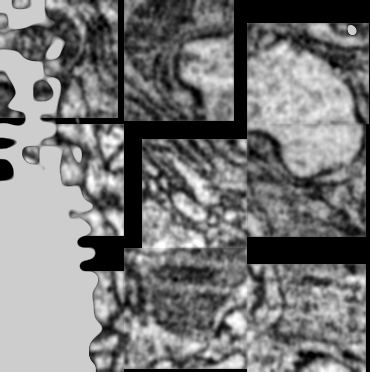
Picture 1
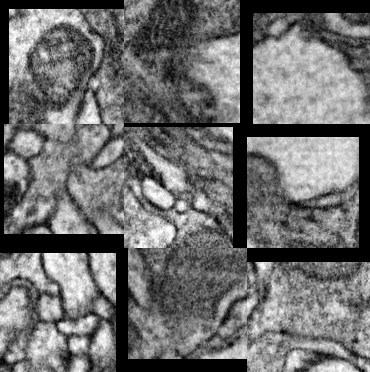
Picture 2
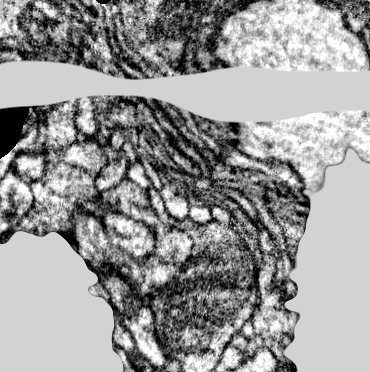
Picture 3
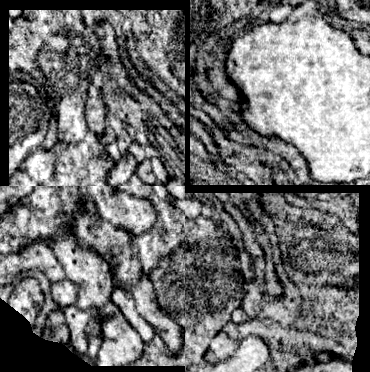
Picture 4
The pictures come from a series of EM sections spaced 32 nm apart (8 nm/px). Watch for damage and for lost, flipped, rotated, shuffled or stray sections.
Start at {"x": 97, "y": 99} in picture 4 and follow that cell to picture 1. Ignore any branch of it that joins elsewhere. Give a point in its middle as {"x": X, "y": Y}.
{"x": 73, "y": 108}

